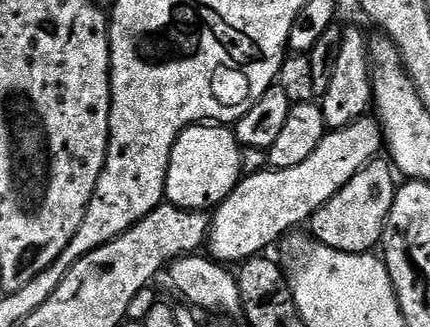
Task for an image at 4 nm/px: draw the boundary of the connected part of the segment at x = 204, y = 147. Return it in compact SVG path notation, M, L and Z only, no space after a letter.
M196 123L184 129L171 149L165 197L179 209L211 211L236 189L243 176L243 149L234 132L219 123Z

